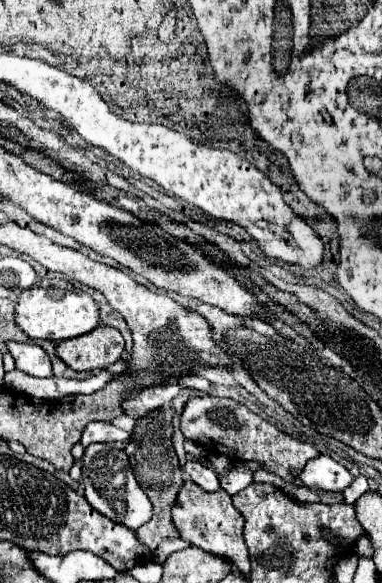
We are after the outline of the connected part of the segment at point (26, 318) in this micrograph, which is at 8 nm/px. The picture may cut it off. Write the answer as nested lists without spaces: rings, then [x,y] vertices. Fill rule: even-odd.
[[[45,281],[43,285],[37,283],[29,287],[29,291],[21,293],[17,299],[17,323],[31,339],[73,339],[93,331],[99,325],[99,307],[91,295],[73,285],[61,291],[61,287],[57,287],[57,281]]]

